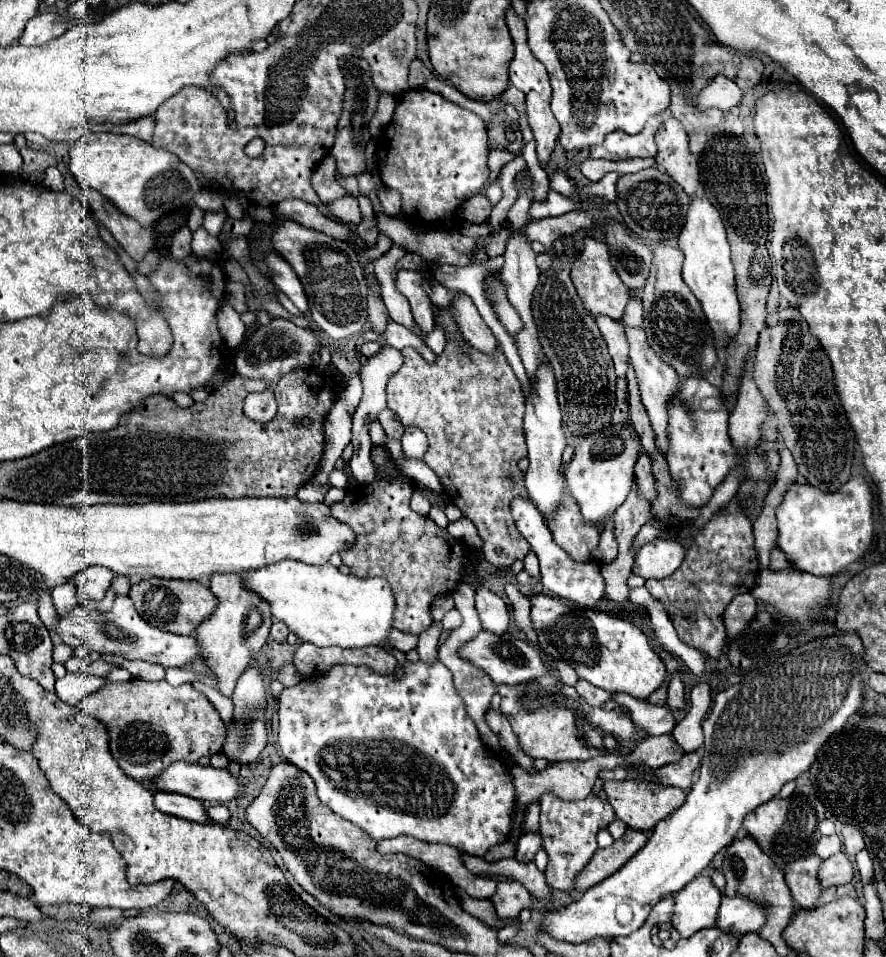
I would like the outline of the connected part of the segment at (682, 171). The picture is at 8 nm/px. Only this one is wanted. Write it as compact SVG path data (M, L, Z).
M666 119L662 127L656 131L656 165L664 167L666 173L690 195L696 195L700 185L698 163L696 157L690 153L688 135L678 119Z

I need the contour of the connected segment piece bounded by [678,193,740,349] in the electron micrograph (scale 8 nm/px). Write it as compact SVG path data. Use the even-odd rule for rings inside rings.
M698 193L688 205L686 223L678 235L678 249L684 253L682 279L692 289L706 313L706 319L716 335L716 349L724 349L726 339L736 335L740 327L740 303L736 297L734 265L730 261L730 245L726 241L724 221L718 209L702 193Z

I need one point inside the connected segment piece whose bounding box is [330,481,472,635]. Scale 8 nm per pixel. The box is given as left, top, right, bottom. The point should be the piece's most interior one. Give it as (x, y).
(392, 541)

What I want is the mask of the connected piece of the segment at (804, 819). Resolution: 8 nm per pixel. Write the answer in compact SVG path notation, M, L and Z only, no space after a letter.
M804 785L804 787L798 787L798 793L792 793L788 799L774 797L768 803L756 807L756 811L750 811L742 827L746 835L752 837L778 867L784 867L784 863L790 863L814 853L812 849L820 839L818 823L824 819L824 813L826 809L816 797L812 785Z

